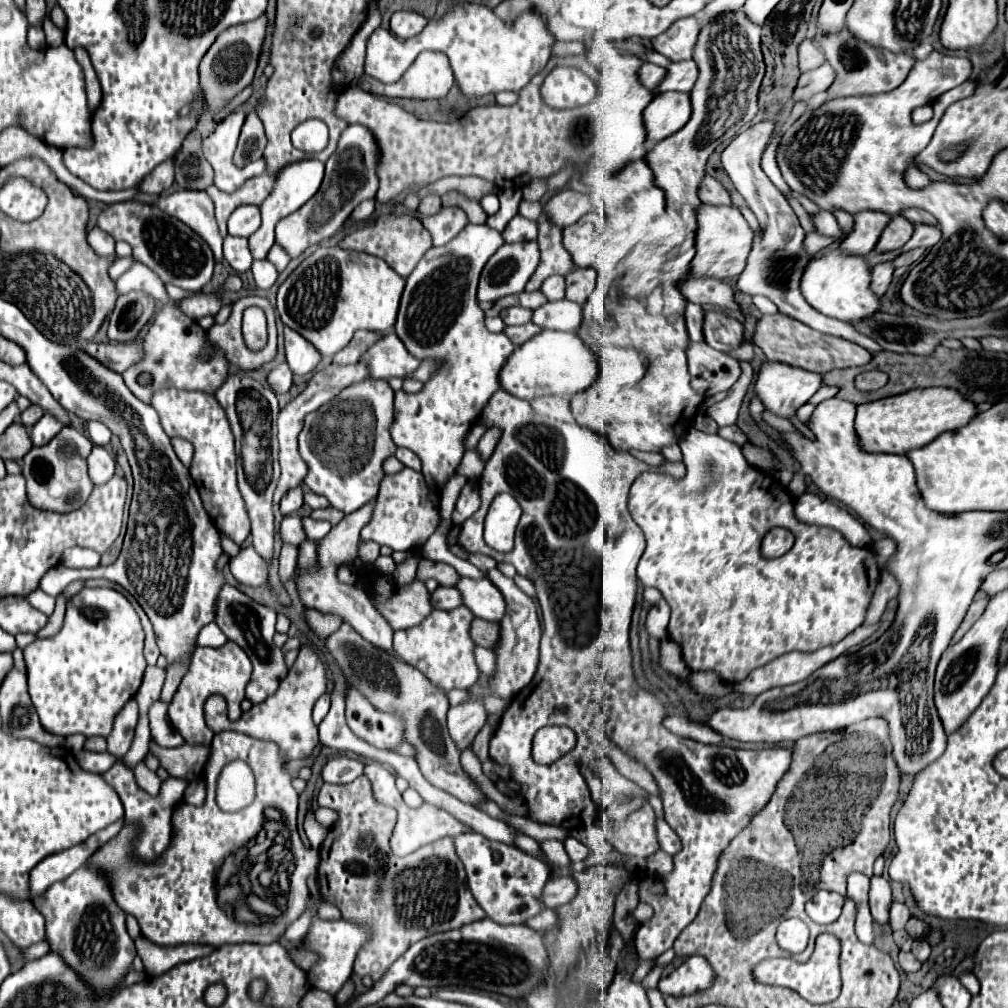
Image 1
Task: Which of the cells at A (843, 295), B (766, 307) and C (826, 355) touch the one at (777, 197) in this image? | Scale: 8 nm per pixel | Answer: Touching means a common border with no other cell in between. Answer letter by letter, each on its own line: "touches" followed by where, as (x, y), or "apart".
A: touches (812, 306)
B: touches (769, 299)
C: touches (824, 333)

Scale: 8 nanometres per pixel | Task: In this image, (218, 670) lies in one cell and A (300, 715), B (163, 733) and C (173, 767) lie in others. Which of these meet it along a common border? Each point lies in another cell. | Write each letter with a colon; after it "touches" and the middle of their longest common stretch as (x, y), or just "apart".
A: touches (226, 712)
B: touches (173, 725)
C: touches (197, 743)

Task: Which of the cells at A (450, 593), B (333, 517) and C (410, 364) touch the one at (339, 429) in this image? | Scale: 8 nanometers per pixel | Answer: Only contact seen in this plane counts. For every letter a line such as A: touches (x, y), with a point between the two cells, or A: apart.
A: apart
B: touches (337, 508)
C: touches (377, 378)

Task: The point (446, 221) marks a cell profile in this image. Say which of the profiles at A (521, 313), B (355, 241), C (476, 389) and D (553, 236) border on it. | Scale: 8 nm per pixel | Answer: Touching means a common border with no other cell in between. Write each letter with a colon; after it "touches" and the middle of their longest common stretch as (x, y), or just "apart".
A: apart
B: touches (424, 228)
C: touches (446, 243)
D: apart

